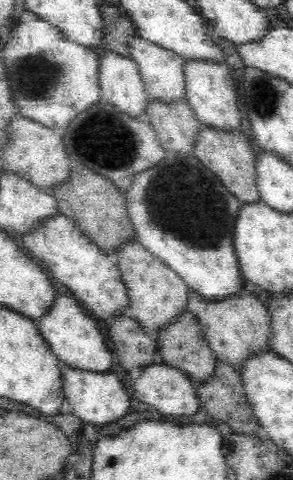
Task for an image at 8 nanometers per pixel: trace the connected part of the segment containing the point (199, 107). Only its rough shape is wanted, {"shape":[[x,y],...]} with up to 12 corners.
{"shape":[[185,59],[185,100],[201,125],[237,129],[230,67]]}

